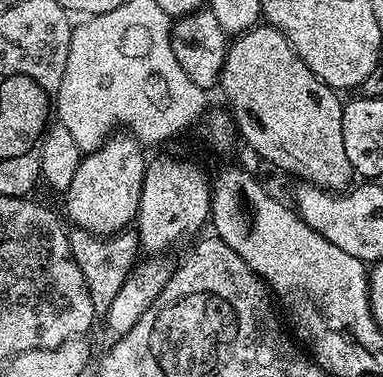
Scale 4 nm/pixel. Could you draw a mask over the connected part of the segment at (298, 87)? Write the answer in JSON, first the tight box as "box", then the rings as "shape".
{"box":[218,23,353,191],"shape":[[[257,23],[254,28],[239,34],[228,46],[224,65],[220,68],[218,89],[219,92],[224,92],[224,97],[228,100],[227,112],[235,132],[240,132],[241,139],[262,160],[269,161],[274,168],[281,169],[292,177],[300,177],[296,179],[320,189],[343,191],[353,184],[350,159],[346,159],[346,151],[342,147],[342,111],[345,102],[340,101],[341,94],[337,90],[331,89],[310,71],[310,67],[306,67],[306,63],[292,49],[292,44],[280,29],[267,23]]]}

